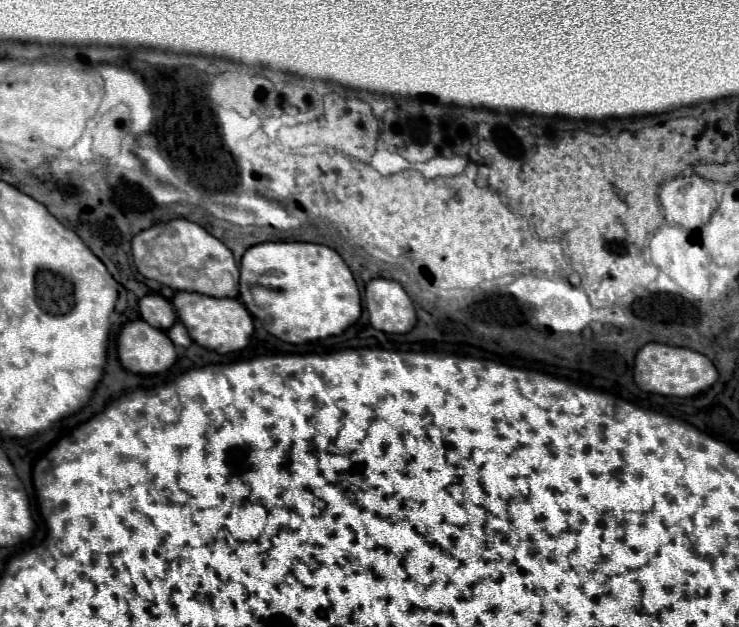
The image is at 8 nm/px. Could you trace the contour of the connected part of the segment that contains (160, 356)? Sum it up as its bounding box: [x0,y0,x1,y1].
[119,320,177,374]

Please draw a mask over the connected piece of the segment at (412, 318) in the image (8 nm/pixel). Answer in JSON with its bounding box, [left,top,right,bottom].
[365,278,417,334]

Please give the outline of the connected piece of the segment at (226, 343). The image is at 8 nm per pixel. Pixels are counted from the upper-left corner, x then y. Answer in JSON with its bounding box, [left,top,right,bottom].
[173,292,253,354]

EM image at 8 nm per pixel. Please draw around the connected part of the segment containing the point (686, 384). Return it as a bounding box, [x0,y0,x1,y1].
[635,342,717,398]

